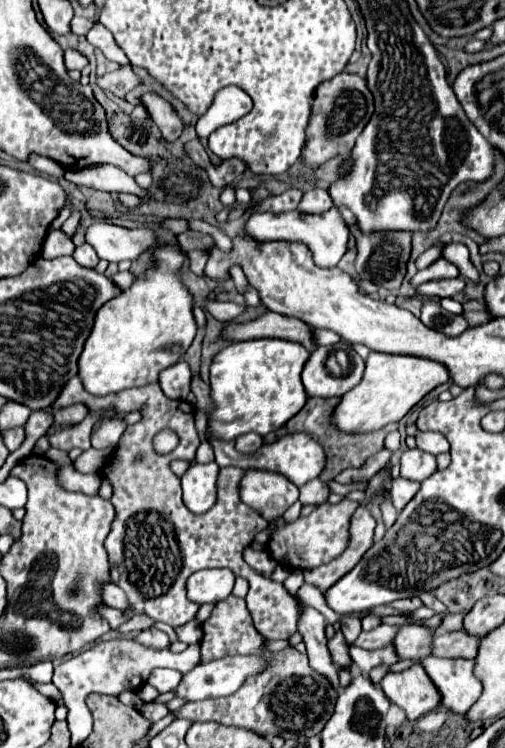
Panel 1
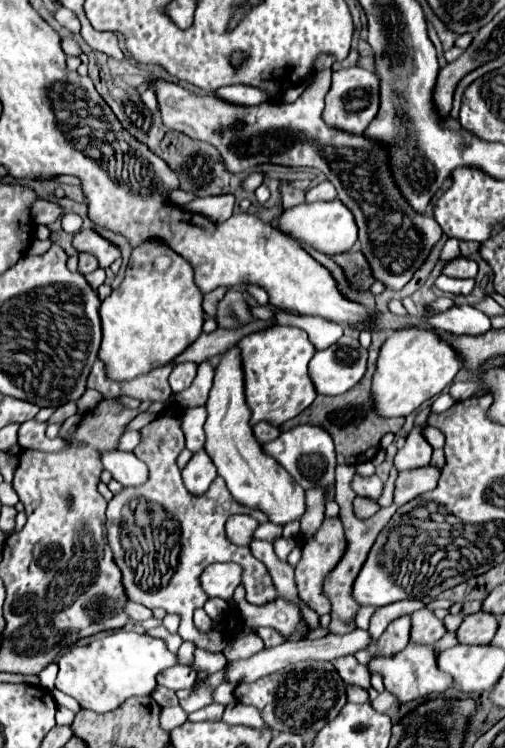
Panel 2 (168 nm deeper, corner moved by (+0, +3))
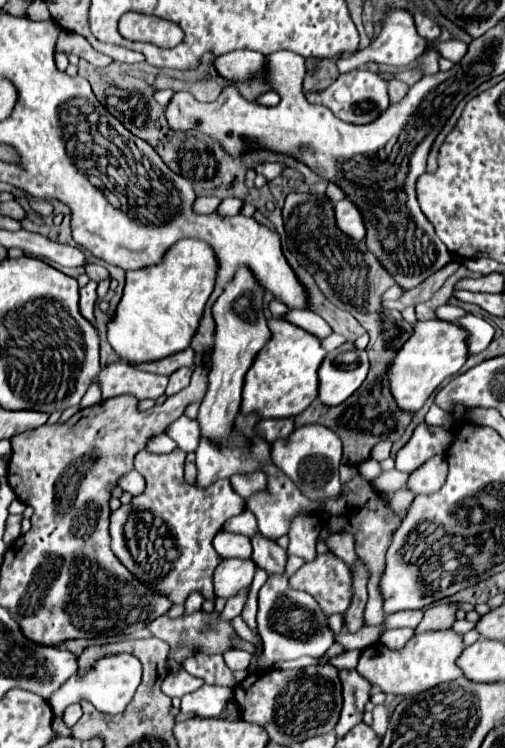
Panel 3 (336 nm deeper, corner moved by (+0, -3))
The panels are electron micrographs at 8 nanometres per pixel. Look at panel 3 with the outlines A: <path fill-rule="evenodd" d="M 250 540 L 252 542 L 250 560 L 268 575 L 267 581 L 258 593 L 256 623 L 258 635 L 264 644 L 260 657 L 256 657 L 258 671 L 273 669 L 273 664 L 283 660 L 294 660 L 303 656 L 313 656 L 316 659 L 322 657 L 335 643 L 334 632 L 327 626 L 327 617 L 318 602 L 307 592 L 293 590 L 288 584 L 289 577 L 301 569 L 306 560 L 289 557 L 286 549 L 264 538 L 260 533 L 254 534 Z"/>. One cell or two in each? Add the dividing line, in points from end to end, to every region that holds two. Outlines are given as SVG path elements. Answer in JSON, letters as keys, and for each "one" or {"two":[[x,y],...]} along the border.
{"A":{"two":[[288,556],[284,571],[281,574],[274,574],[268,577]]}}

